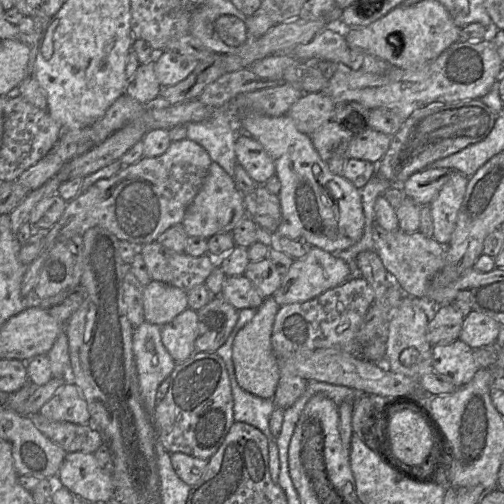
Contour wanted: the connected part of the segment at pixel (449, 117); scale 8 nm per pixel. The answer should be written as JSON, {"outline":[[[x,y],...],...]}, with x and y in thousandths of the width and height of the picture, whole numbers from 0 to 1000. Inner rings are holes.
{"outline":[[[950,196],[857,206],[825,218],[776,272],[774,290],[748,325],[744,347],[778,367],[796,367],[810,351],[863,319],[958,278],[980,252],[988,228]]]}

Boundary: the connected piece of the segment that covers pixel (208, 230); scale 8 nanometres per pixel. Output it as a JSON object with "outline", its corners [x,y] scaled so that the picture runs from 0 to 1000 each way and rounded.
{"outline":[[[421,321],[395,381],[373,409],[359,440],[373,468],[413,474],[433,462],[460,460],[488,429],[484,387],[460,353],[435,325]]]}

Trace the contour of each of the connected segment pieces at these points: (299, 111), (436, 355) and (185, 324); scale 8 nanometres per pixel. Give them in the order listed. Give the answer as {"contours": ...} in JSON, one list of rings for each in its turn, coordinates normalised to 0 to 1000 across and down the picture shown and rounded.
{"contours":[[[[601,185],[565,226],[587,254],[615,270],[657,240],[667,204],[643,185]]],[[[913,673],[857,688],[857,728],[905,768],[937,754],[950,734],[940,710],[942,692]]],[[[371,611],[321,649],[319,675],[345,716],[355,720],[387,700],[391,663],[393,621]]]]}

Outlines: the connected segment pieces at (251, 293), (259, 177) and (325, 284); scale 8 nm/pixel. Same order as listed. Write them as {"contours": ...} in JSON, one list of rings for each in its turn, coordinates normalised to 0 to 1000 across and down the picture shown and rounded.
{"contours":[[[[484,544],[450,550],[435,587],[474,617],[490,611],[512,613],[526,593]]],[[[474,264],[464,286],[470,323],[510,363],[522,367],[546,347],[546,325],[526,294],[506,276]]],[[[617,490],[603,510],[583,516],[571,540],[560,550],[556,569],[540,589],[554,607],[605,599],[687,560],[700,548],[700,534],[688,520],[631,490]]]]}

